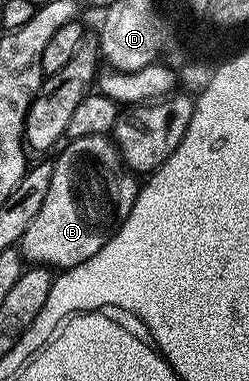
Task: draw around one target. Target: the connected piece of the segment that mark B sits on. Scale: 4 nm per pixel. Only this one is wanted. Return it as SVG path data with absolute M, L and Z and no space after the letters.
M109 137L76 138L69 144L71 146L54 162L48 200L44 200L40 216L32 220L32 228L28 228L20 243L20 253L27 263L49 267L54 272L65 272L92 260L92 256L104 248L106 240L122 227L124 220L132 216L140 191L139 175L129 169L121 151Z

